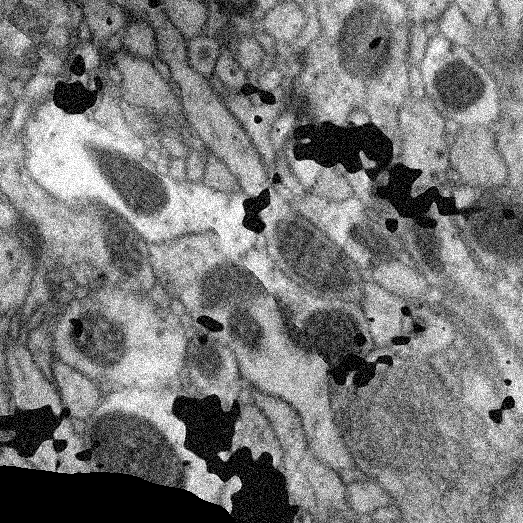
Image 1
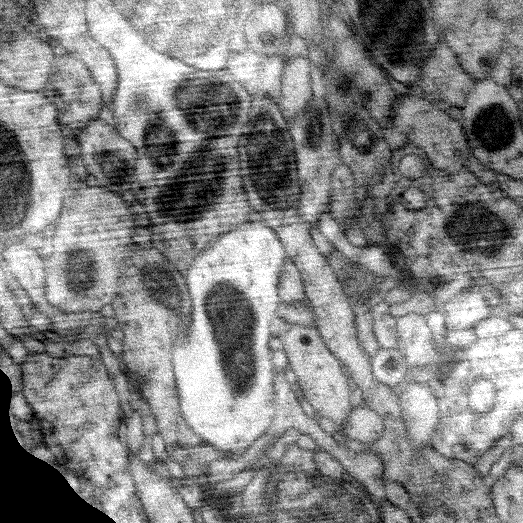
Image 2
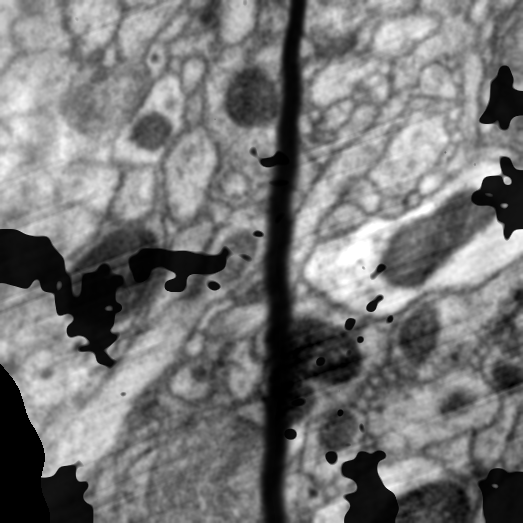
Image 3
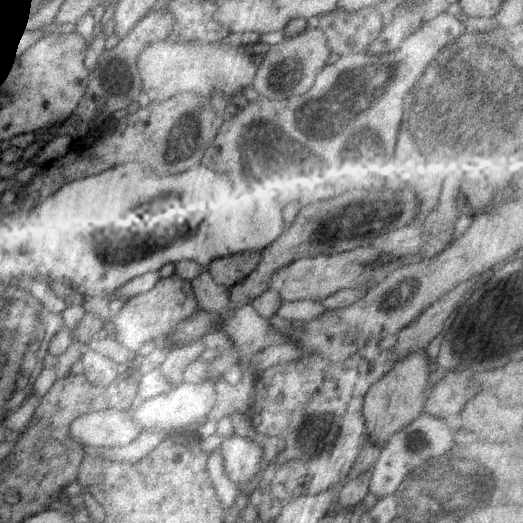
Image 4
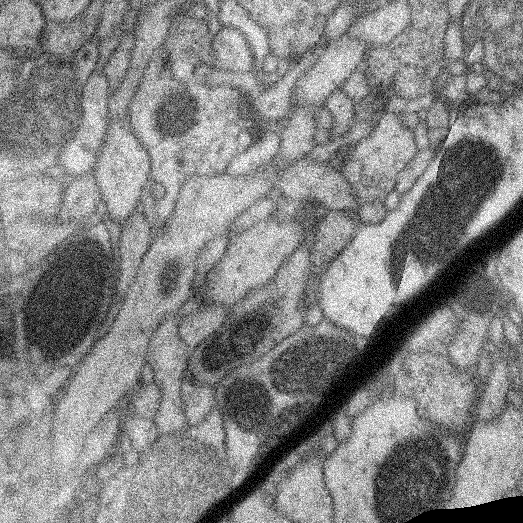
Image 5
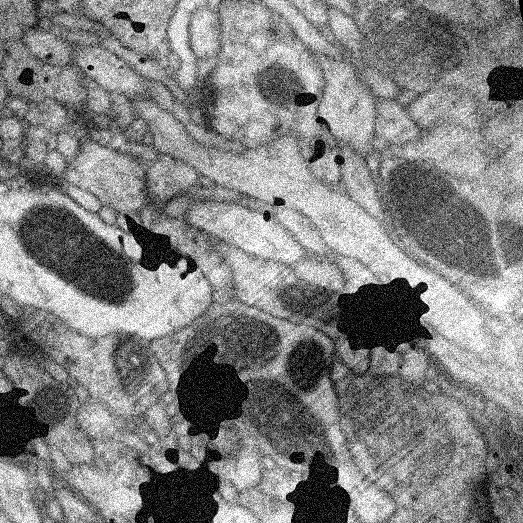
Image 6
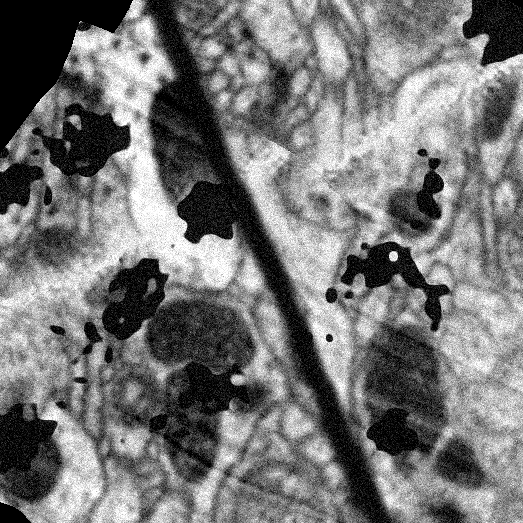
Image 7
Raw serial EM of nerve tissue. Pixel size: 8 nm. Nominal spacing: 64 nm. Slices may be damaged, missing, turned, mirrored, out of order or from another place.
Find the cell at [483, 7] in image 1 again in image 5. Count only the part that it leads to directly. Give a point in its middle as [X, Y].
[62, 41]

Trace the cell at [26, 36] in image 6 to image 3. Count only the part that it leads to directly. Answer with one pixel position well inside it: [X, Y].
[399, 35]

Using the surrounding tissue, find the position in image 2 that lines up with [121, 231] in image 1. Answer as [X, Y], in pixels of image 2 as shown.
[184, 309]

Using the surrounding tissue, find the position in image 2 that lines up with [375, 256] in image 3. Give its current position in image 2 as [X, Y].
[244, 285]

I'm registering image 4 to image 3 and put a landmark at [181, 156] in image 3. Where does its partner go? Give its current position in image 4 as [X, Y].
[399, 409]

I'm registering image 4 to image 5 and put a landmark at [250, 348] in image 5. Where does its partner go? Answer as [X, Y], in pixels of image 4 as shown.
[363, 204]

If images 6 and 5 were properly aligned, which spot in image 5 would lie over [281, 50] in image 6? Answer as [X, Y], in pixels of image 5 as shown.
[162, 86]

